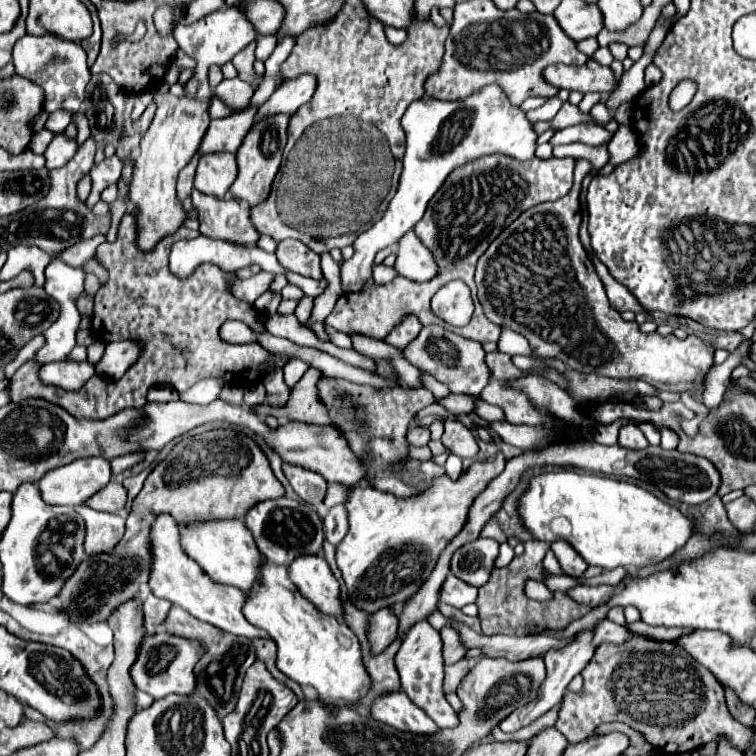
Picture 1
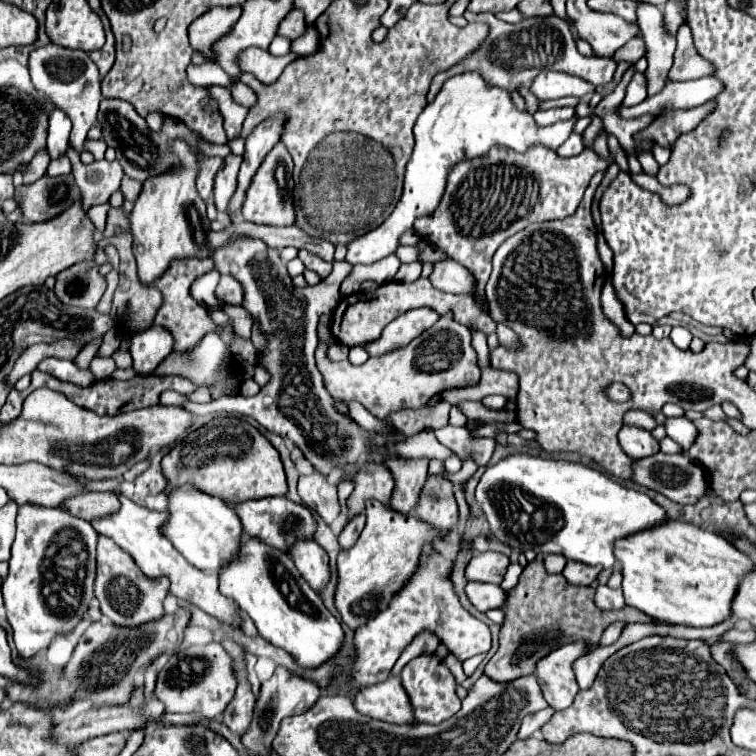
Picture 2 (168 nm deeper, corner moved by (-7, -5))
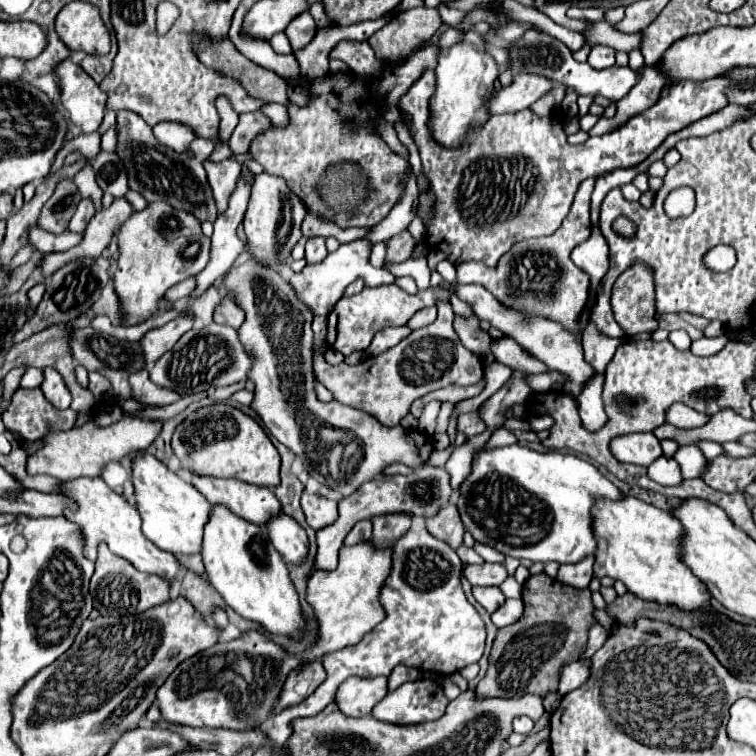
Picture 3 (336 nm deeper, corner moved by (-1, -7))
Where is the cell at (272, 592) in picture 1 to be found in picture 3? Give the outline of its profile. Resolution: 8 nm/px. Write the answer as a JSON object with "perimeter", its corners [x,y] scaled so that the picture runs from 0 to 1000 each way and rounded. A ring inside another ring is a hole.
{"perimeter":[[[282,668],[271,694],[266,737],[279,774],[316,813],[343,821],[356,837],[396,843],[403,819],[374,737],[364,729],[345,694],[321,689],[298,668]]]}

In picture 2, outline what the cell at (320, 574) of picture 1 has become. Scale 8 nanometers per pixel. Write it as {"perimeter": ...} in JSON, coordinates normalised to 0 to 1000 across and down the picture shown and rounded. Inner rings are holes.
{"perimeter":[[[393,716],[382,734],[388,737],[398,763],[409,771],[409,776],[414,776],[414,782],[422,784],[435,771],[435,737],[430,726],[422,724],[417,716]]]}

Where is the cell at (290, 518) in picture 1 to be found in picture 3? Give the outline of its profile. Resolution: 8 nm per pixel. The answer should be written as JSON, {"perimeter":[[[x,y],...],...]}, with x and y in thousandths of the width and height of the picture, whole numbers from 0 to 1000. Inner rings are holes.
{"perimeter":[[[253,626],[253,639],[276,660],[276,665],[300,668],[311,681],[351,694],[353,687],[372,679],[372,668],[358,647],[329,642],[316,634],[284,634]]]}

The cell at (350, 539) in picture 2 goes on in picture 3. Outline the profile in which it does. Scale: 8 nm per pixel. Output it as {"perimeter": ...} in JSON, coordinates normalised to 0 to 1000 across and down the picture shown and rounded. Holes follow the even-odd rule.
{"perimeter":[[[475,689],[456,710],[456,721],[472,721],[488,713],[491,713],[491,689]]]}

